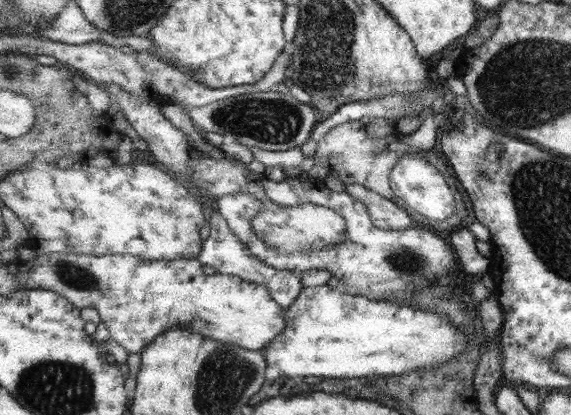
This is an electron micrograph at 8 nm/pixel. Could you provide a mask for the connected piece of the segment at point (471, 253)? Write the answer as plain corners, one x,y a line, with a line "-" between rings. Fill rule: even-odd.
462,229
453,232
450,244
456,251
457,261
466,273
485,274
489,272
492,259
482,256
477,247
477,239
470,230

